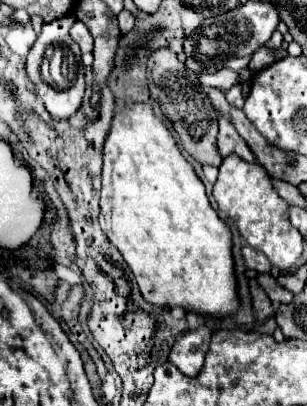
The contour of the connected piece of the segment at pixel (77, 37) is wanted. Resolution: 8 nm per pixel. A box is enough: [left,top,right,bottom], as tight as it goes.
[70,20,92,52]

